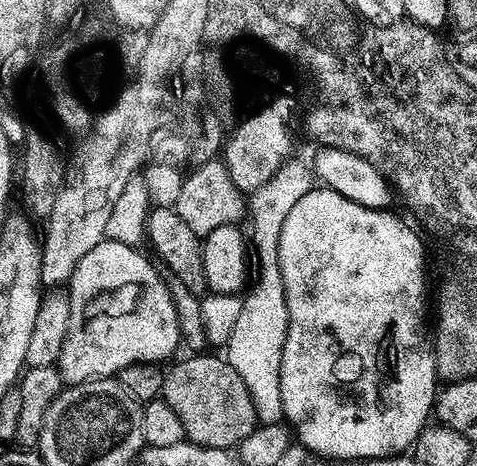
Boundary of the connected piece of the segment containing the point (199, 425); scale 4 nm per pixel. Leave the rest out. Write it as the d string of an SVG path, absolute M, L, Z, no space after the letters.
M192 356L189 360L180 360L164 374L164 391L162 398L178 414L182 421L182 430L191 443L201 444L207 448L235 449L248 435L258 427L254 402L250 398L250 390L246 390L246 382L228 364L227 359L216 356Z

